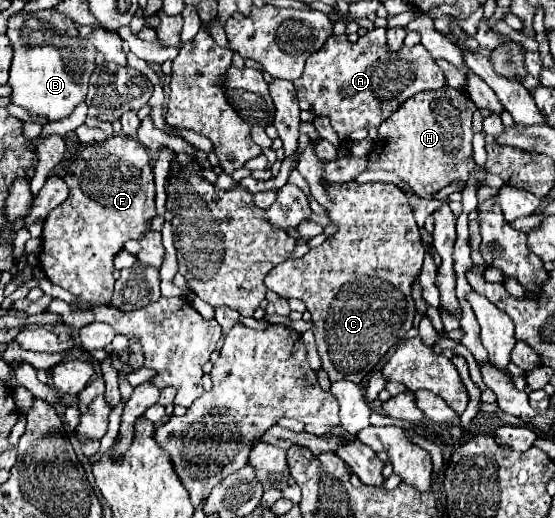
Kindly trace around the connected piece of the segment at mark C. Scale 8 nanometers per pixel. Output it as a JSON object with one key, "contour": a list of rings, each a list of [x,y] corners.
{"contour":[[[310,144],[302,156],[300,156],[300,162],[298,162],[298,172],[306,178],[308,186],[310,186],[310,192],[312,196],[318,200],[318,204],[322,204],[326,208],[326,214],[330,218],[330,222],[338,228],[332,236],[326,238],[326,242],[322,242],[318,248],[310,248],[308,254],[304,254],[302,258],[296,258],[296,260],[286,260],[282,262],[280,266],[274,266],[274,270],[270,270],[270,274],[264,278],[264,284],[268,286],[268,290],[274,290],[278,292],[280,296],[284,298],[298,298],[306,304],[306,308],[310,310],[312,314],[312,322],[314,322],[314,336],[316,336],[316,346],[318,346],[318,354],[320,354],[320,360],[322,360],[322,366],[324,370],[328,372],[330,380],[340,380],[340,378],[346,378],[346,380],[352,380],[354,384],[358,384],[368,372],[372,372],[380,358],[394,346],[398,344],[404,334],[412,328],[412,320],[414,320],[414,300],[412,300],[412,282],[418,278],[420,270],[422,270],[422,260],[424,260],[424,246],[422,246],[422,238],[420,238],[420,230],[416,226],[416,220],[414,220],[414,210],[410,208],[408,204],[408,196],[394,184],[384,184],[384,182],[374,182],[374,184],[358,184],[358,182],[344,182],[343,184],[329,184],[322,185],[323,163],[316,158],[314,150],[312,150],[314,144]]]}

